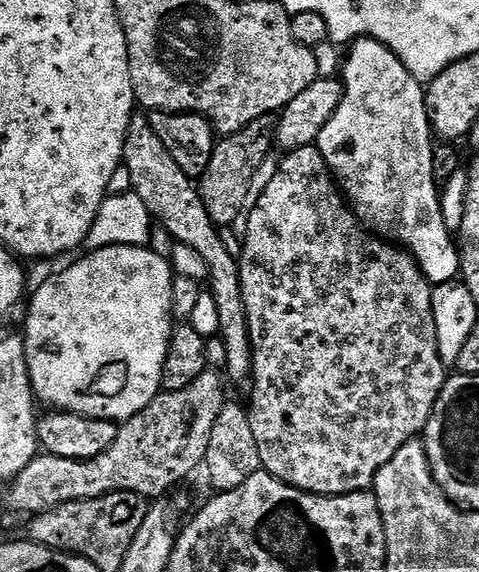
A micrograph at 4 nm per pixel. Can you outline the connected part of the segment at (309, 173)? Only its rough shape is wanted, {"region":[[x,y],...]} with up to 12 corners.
{"region":[[319,146],[238,255],[261,468],[368,491],[444,388],[433,284]]}

